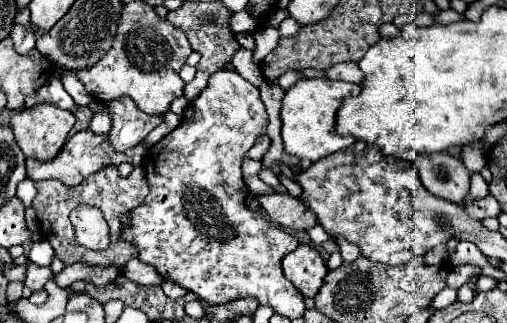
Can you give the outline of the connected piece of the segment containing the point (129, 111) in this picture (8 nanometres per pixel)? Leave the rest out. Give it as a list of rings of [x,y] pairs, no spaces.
[[[127,96],[126,99],[109,101],[107,113],[111,115],[111,123],[113,123],[111,131],[107,133],[107,141],[119,153],[143,143],[147,133],[163,121],[163,117],[147,115],[141,109],[137,109],[133,99]]]

